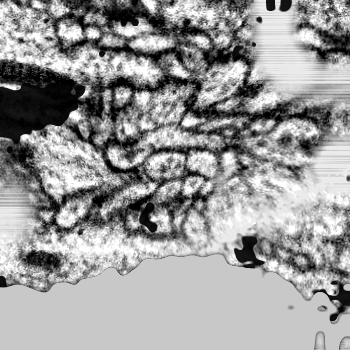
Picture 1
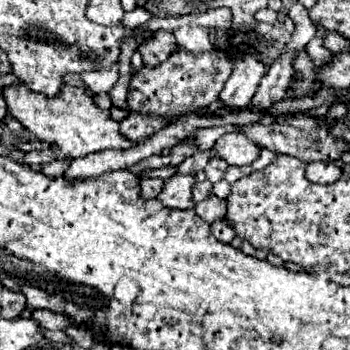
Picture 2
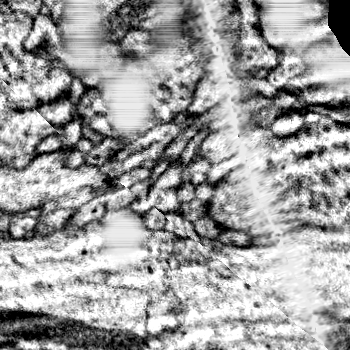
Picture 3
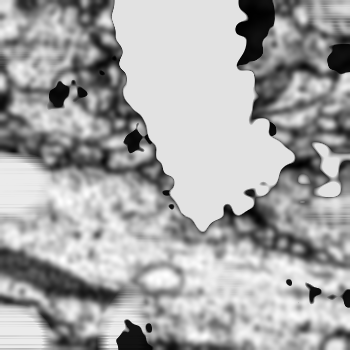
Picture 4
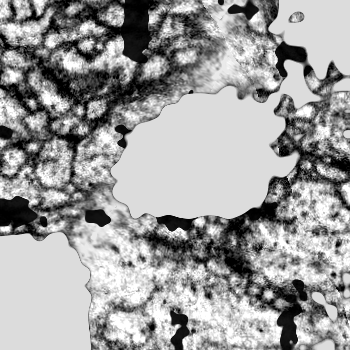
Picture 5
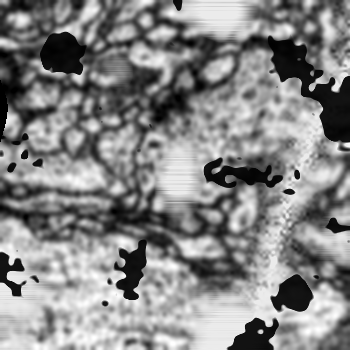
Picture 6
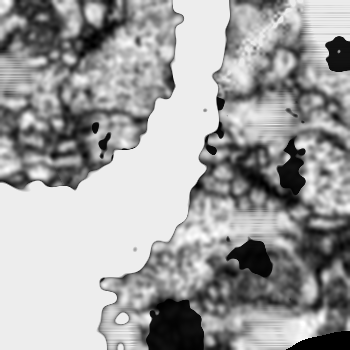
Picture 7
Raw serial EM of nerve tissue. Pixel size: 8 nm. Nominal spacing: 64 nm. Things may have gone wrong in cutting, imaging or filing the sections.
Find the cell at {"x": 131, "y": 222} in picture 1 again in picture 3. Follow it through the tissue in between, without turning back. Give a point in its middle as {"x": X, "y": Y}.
{"x": 155, "y": 218}

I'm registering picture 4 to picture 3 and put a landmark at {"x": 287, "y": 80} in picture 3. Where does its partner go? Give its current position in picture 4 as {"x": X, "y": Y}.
{"x": 343, "y": 109}

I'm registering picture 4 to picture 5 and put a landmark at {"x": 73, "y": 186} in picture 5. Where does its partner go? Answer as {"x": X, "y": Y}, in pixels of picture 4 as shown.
{"x": 114, "y": 117}

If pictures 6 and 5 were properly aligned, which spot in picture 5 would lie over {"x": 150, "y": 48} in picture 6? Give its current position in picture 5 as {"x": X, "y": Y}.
{"x": 82, "y": 55}

